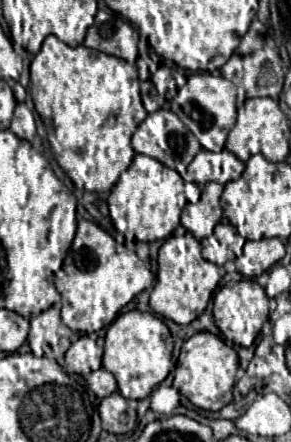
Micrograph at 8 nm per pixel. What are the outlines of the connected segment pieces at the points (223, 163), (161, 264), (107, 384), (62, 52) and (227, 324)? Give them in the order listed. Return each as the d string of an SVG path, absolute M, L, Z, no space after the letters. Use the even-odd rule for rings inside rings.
M202 149L194 161L187 167L188 181L204 187L210 181L228 183L238 179L244 171L244 163L230 151L223 149L220 153L212 153Z
M186 233L182 237L172 235L164 241L164 245L158 251L156 285L150 293L150 307L154 313L158 313L166 319L172 319L174 323L180 323L180 325L192 323L194 319L198 319L204 313L222 275L236 271L234 261L228 261L218 267L218 265L206 261L200 255L200 251L202 251L200 241L192 233Z
M106 369L94 371L94 373L88 377L88 387L90 387L92 393L94 393L96 397L100 397L100 399L112 395L114 391L118 391L118 385L116 385L114 375L112 375L110 371L106 371Z
M50 35L42 43L40 53L30 65L29 87L29 93L36 103L36 111L48 131L48 141L54 149L58 165L66 171L66 175L74 181L76 187L98 193L110 191L134 159L130 137L148 115L140 101L138 69L118 57L106 55L102 51L90 51L84 45L68 47L66 43Z
M238 281L238 283L224 285L215 293L213 304L216 327L220 329L220 333L224 335L226 341L240 345L240 347L250 347L256 341L256 337L260 335L260 329L270 313L270 299L266 297L264 289L256 281Z

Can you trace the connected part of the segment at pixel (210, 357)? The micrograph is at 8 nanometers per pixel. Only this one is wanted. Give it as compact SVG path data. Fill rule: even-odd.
M196 333L182 345L174 371L174 387L184 393L192 405L208 411L220 411L232 401L232 387L238 368L238 353L232 347L228 347L220 337L212 333Z

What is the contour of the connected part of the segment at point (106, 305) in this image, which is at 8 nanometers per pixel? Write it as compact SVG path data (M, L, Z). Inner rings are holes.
M82 219L54 283L62 295L62 321L76 333L94 333L108 327L122 307L148 289L154 283L154 273L140 263L134 251L114 241L114 237L96 223Z

